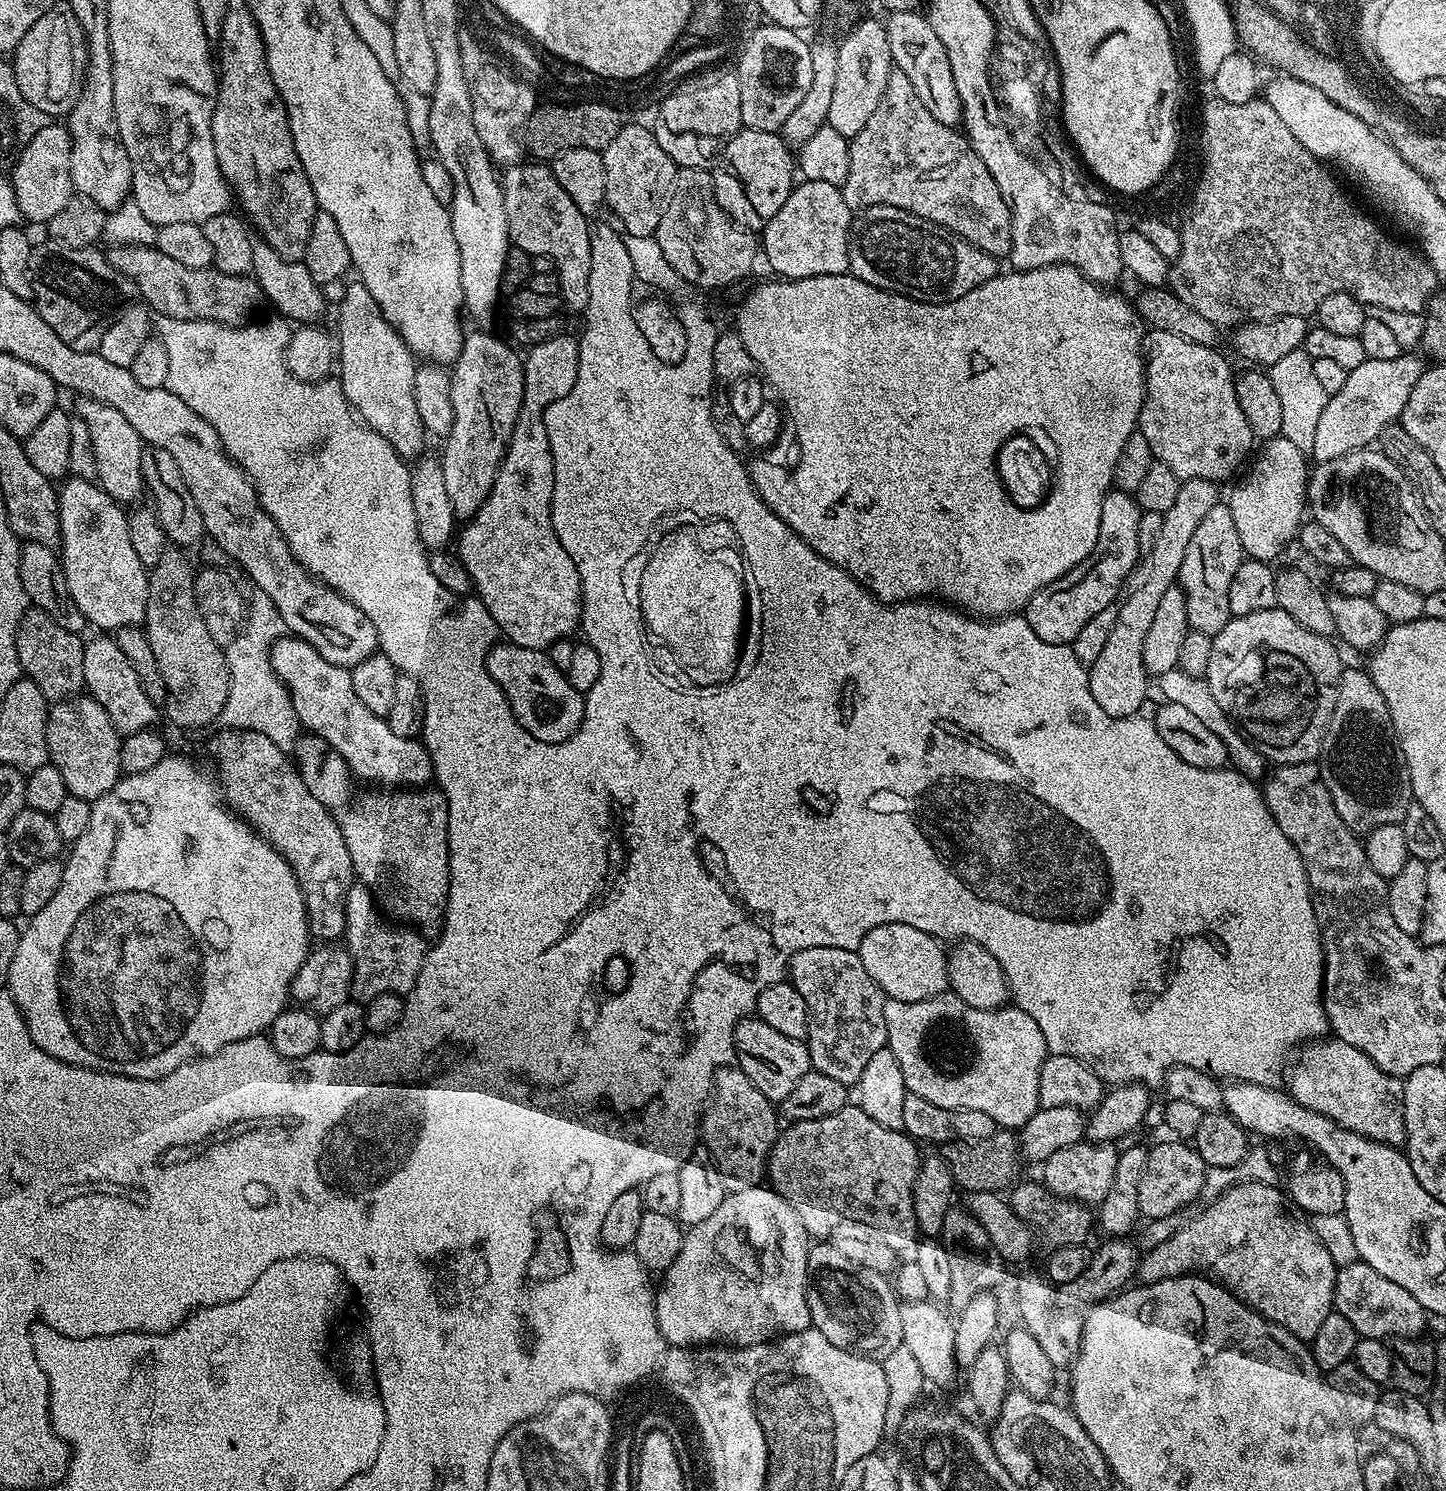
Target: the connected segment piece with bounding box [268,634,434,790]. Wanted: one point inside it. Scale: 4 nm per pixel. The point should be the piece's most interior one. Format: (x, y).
(322, 694)

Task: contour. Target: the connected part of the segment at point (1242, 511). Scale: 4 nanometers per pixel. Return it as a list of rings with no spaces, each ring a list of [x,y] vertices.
[[[1285,436],[1265,440],[1259,448],[1255,453],[1256,458],[1254,456],[1251,461],[1250,470],[1243,473],[1244,478],[1228,498],[1228,505],[1245,555],[1254,560],[1272,562],[1290,540],[1297,537],[1303,523],[1310,466],[1307,455]]]

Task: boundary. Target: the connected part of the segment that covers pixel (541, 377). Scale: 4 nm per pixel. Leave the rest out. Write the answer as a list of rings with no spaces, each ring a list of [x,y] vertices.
[[[561,334],[550,338],[546,342],[542,342],[538,346],[527,349],[524,361],[524,393],[522,394],[522,406],[518,410],[518,418],[516,425],[512,431],[512,437],[508,443],[508,449],[504,451],[504,461],[500,464],[500,469],[496,475],[494,486],[490,490],[490,494],[486,498],[486,502],[482,502],[482,506],[477,510],[475,516],[467,521],[459,529],[458,535],[454,540],[455,555],[460,557],[462,566],[466,570],[466,574],[470,574],[472,579],[472,587],[475,595],[486,606],[486,610],[490,610],[490,618],[495,622],[497,629],[501,633],[504,632],[511,643],[522,646],[523,648],[539,648],[547,650],[552,647],[554,642],[571,637],[572,631],[580,628],[580,579],[578,578],[578,570],[575,562],[570,558],[570,554],[566,554],[566,550],[562,550],[562,542],[558,542],[558,534],[554,534],[554,526],[552,525],[552,495],[554,494],[554,458],[550,450],[550,442],[546,438],[546,422],[544,421],[544,412],[549,404],[553,404],[558,398],[566,398],[566,394],[570,394],[570,390],[574,390],[574,382],[578,374],[578,362],[580,361],[580,346],[575,335]]]

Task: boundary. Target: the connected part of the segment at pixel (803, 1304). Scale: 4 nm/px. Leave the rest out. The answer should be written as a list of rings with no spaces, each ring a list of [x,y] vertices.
[[[757,1186],[728,1192],[725,1195],[722,1206],[706,1218],[706,1222],[698,1222],[691,1225],[684,1232],[684,1241],[678,1250],[678,1258],[663,1273],[664,1285],[659,1285],[656,1292],[656,1321],[658,1330],[662,1334],[665,1345],[668,1346],[739,1346],[745,1348],[751,1344],[767,1344],[769,1340],[775,1340],[781,1336],[788,1336],[791,1332],[805,1332],[812,1327],[810,1318],[810,1306],[808,1305],[808,1249],[810,1237],[802,1218],[794,1210],[794,1206],[786,1198],[782,1198],[779,1192],[771,1186]]]

